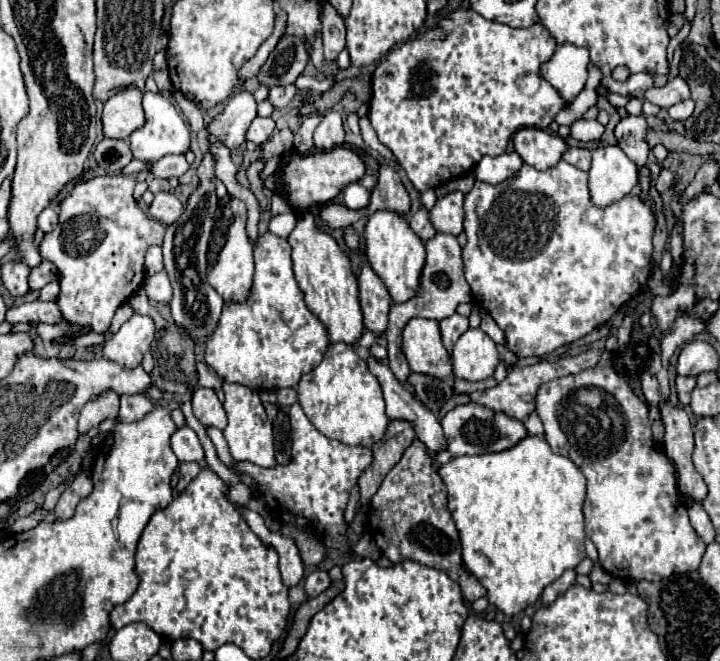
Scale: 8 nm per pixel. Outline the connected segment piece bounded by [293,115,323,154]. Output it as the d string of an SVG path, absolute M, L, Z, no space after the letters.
M317 115L314 120L310 120L310 116L305 118L302 122L298 132L294 135L293 147L301 154L308 153L307 151L314 151L313 133L316 127L321 122L323 116Z

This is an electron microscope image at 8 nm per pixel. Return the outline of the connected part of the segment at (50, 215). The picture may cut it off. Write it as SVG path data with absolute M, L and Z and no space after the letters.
M47 206L41 214L39 214L39 230L41 232L51 232L53 228L57 226L57 210L55 208L51 208L51 206Z

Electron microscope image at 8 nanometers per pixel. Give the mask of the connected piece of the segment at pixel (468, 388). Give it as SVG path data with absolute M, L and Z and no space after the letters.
M455 380L453 382L453 388L455 388L455 392L459 392L459 394L467 394L467 392L475 392L475 390L481 390L481 388L487 388L487 384L483 384L483 382L467 382L467 380Z

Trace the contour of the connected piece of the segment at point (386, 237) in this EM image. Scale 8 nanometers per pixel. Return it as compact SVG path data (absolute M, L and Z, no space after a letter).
M377 210L369 216L365 226L365 256L369 266L387 286L393 302L405 302L417 294L421 268L425 264L425 248L421 238L409 228L403 214L393 210Z

